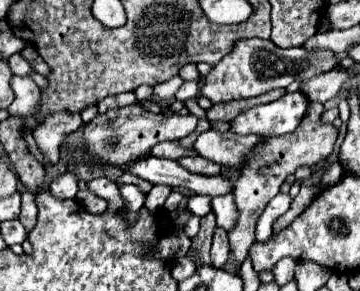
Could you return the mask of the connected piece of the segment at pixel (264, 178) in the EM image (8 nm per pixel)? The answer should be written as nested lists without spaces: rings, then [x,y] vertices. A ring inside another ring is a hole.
[[[312,102],[312,108],[308,108],[308,116],[304,116],[296,132],[266,138],[264,144],[260,146],[260,152],[256,152],[256,156],[252,156],[252,160],[248,160],[248,164],[242,168],[242,174],[234,184],[234,196],[236,196],[236,206],[240,210],[240,216],[238,216],[236,228],[228,232],[232,254],[236,256],[240,264],[244,262],[248,248],[254,244],[254,226],[256,226],[258,216],[264,212],[266,204],[278,194],[286,176],[294,174],[298,166],[314,166],[332,154],[336,138],[338,138],[338,130],[332,124],[320,122],[322,110],[324,110],[322,104]]]

